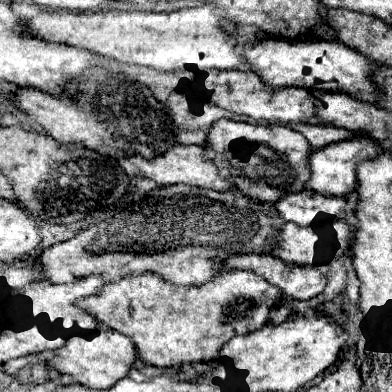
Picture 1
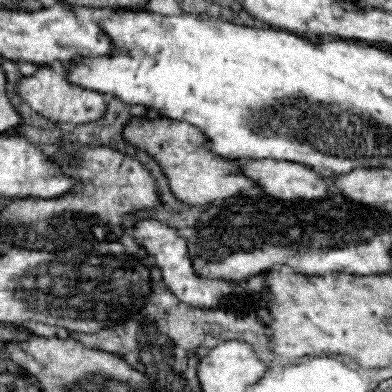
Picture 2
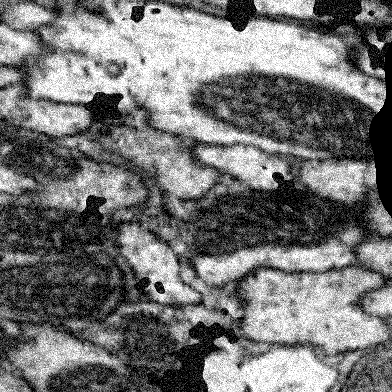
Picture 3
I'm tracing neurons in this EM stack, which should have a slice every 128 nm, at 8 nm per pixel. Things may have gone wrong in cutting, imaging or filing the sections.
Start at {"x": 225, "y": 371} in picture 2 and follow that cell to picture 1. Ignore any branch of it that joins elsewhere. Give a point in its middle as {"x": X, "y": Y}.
{"x": 102, "y": 359}

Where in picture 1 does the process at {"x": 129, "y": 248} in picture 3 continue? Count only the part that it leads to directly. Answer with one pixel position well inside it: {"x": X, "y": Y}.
{"x": 9, "y": 234}

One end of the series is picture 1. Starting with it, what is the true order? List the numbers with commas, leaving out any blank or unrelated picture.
1, 3, 2

